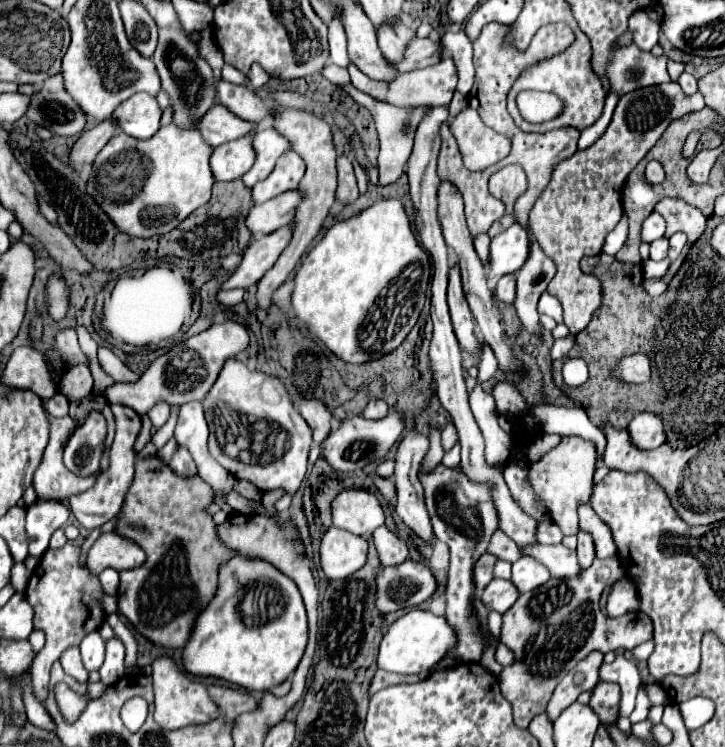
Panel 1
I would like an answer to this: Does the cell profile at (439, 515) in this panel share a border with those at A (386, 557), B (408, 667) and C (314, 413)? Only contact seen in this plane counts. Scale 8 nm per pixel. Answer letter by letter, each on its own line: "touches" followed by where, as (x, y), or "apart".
A: apart
B: touches (455, 632)
C: apart

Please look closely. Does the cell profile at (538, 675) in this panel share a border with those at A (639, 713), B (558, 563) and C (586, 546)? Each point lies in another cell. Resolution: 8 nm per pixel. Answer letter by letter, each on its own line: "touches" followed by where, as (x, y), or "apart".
A: apart
B: touches (566, 577)
C: touches (589, 565)

